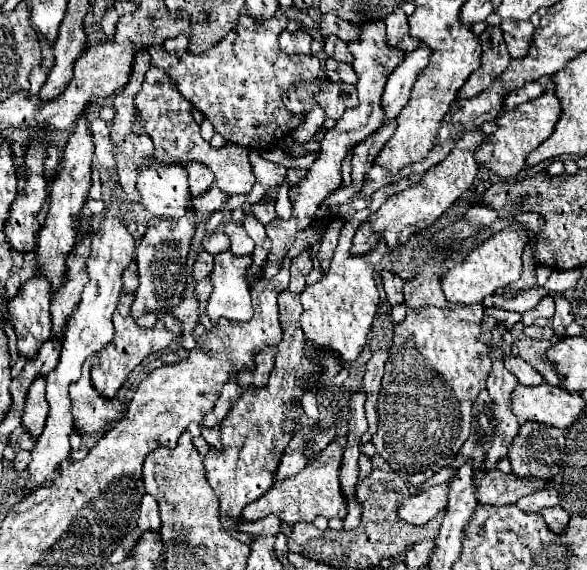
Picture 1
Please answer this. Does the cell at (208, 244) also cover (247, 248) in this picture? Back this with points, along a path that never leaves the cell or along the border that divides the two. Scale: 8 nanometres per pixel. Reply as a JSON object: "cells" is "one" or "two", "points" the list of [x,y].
{"cells":"two","points":[[221,228],[222,231],[226,232],[227,236],[229,237],[230,247]]}

